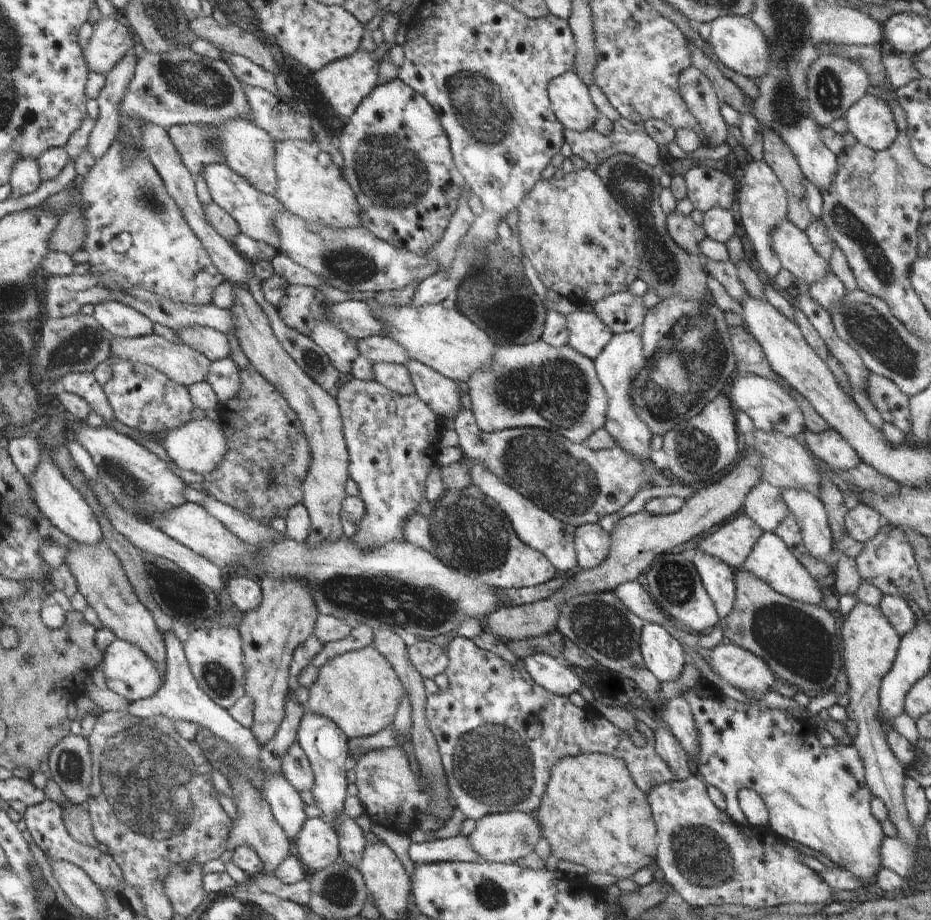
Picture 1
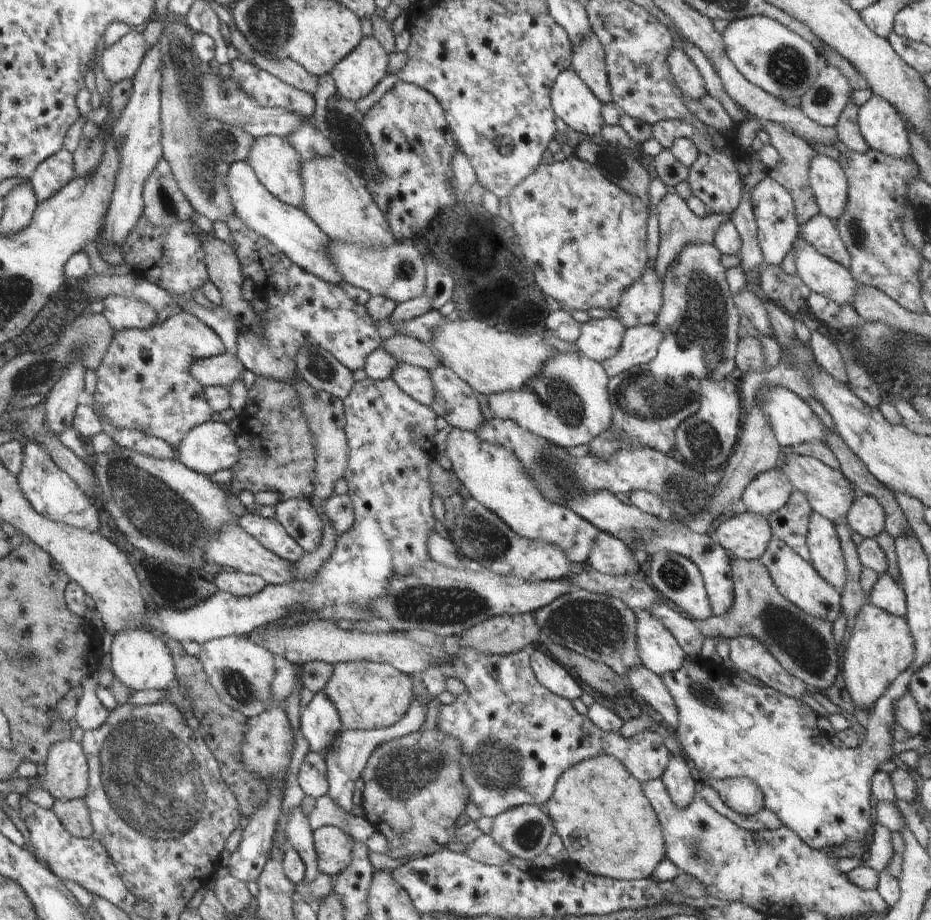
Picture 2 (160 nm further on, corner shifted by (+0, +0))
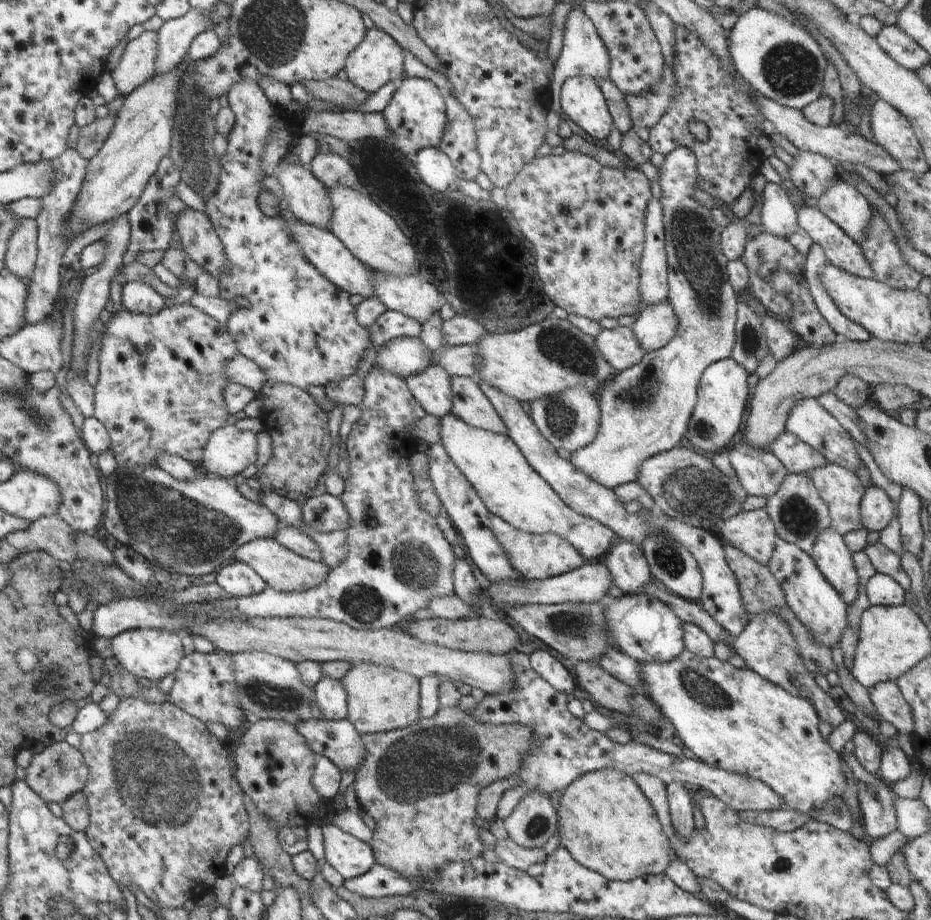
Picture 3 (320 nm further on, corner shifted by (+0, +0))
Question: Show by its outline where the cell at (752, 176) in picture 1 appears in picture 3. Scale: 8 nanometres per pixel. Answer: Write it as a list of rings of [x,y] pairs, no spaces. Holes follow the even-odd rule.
[[[768,181],[762,191],[762,198],[763,232],[787,239],[799,226],[797,210],[790,192],[787,192],[782,184]]]

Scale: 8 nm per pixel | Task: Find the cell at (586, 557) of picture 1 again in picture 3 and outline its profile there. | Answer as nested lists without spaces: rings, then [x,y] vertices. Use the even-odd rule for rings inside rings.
[[[616,540],[601,562],[613,576],[614,586],[623,593],[638,595],[655,582],[642,549],[632,541]]]

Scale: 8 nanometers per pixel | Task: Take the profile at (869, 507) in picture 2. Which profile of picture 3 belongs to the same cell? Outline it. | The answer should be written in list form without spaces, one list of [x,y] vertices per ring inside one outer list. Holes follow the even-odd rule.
[[[877,485],[866,487],[860,505],[863,528],[868,532],[884,530],[896,514],[894,507],[884,489]]]

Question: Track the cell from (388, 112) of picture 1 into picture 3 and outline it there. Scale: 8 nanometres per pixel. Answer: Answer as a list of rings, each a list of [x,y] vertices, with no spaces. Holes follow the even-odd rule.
[[[404,77],[391,95],[390,104],[383,110],[385,121],[392,129],[390,142],[409,160],[424,147],[438,147],[446,124],[446,107],[443,90],[429,79]]]

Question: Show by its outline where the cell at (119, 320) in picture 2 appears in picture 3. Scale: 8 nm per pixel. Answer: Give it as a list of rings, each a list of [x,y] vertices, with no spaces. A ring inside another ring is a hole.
[[[128,281],[122,288],[122,302],[133,313],[154,315],[164,307],[164,297],[142,281]]]

